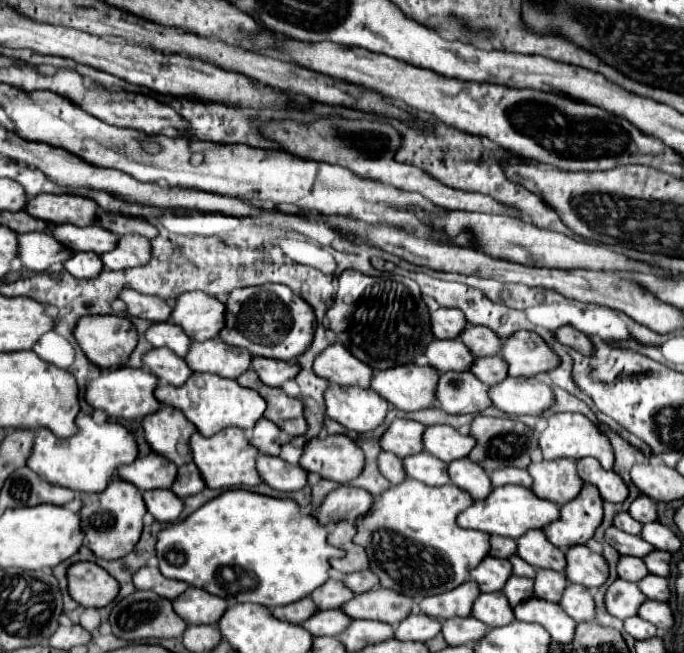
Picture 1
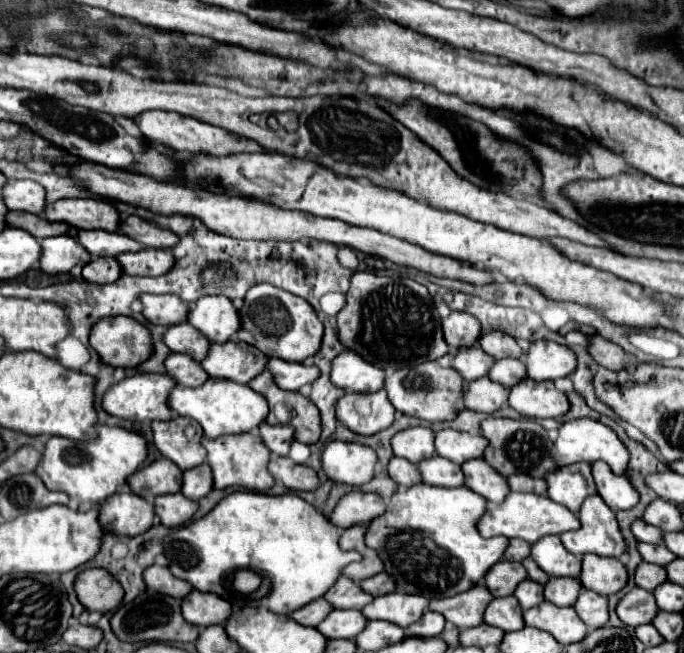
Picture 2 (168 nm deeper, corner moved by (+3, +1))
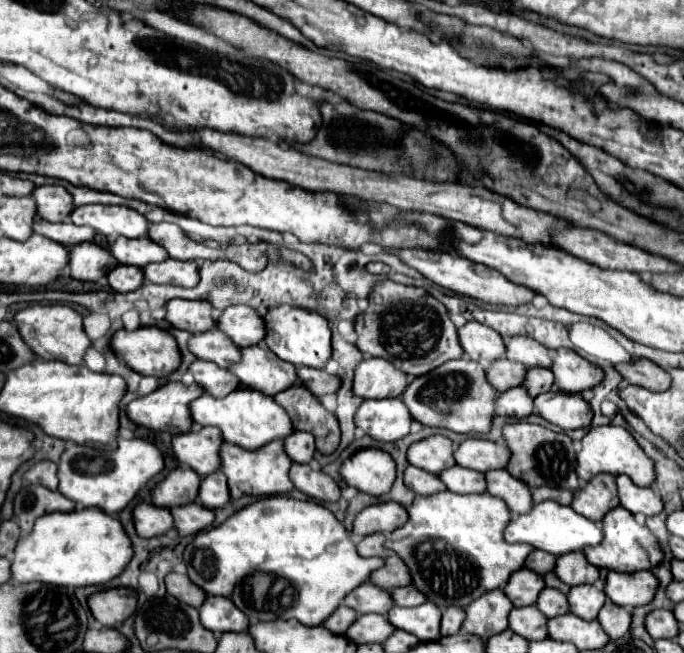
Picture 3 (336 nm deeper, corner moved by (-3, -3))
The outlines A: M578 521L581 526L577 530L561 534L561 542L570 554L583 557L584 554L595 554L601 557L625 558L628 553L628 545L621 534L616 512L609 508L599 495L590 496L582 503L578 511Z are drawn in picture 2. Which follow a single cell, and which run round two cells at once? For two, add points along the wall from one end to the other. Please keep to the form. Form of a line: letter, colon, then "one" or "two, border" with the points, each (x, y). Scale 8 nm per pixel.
A: one

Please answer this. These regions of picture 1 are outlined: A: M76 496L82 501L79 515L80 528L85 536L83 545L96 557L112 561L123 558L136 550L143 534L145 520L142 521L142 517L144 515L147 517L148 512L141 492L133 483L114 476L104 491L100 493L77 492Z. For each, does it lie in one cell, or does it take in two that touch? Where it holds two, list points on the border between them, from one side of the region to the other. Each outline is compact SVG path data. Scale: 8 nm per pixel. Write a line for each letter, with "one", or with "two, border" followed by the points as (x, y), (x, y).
A: one

